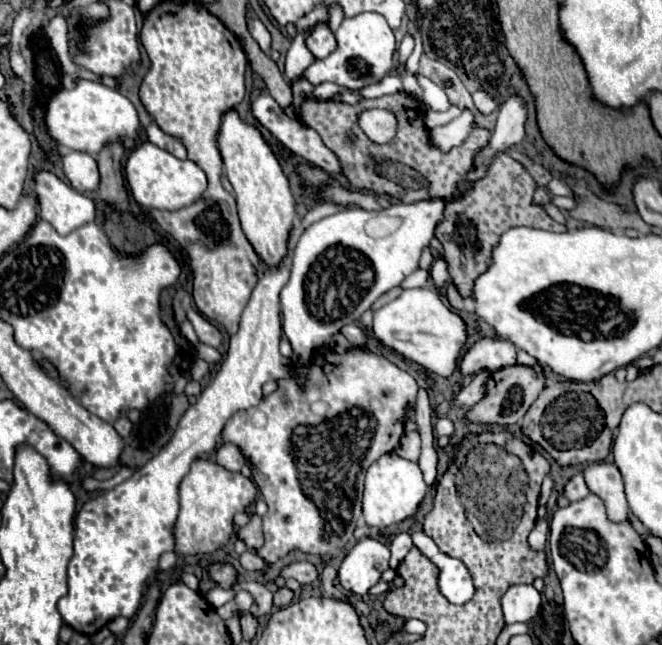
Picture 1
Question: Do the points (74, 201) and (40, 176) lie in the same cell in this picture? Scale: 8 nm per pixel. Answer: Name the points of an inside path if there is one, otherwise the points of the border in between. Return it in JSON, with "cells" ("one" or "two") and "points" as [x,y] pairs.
{"cells":"one","points":[[56,186]]}

